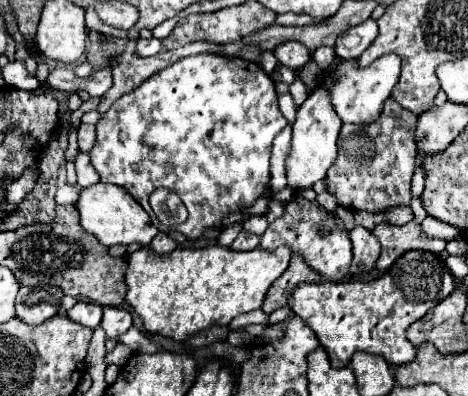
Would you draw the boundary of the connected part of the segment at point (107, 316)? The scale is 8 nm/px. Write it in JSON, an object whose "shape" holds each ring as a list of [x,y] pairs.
{"shape":[[[104,308],[104,318],[102,318],[102,328],[106,332],[108,340],[118,340],[122,334],[128,332],[132,326],[132,314],[122,308]]]}

